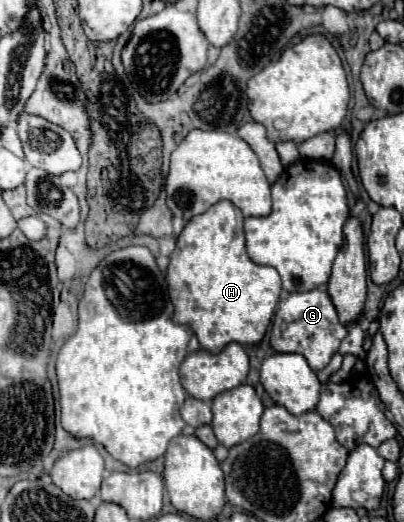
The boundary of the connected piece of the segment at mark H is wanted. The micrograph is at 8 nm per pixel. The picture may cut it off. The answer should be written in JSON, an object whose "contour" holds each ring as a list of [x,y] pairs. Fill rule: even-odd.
{"contour":[[[231,201],[215,203],[205,213],[191,217],[191,221],[183,227],[181,235],[177,237],[177,247],[171,255],[171,263],[167,267],[167,285],[169,297],[175,305],[173,321],[189,325],[195,331],[201,347],[211,353],[219,353],[231,341],[241,345],[259,343],[271,323],[281,295],[279,273],[269,265],[257,265],[249,259],[245,251],[243,215]]]}

